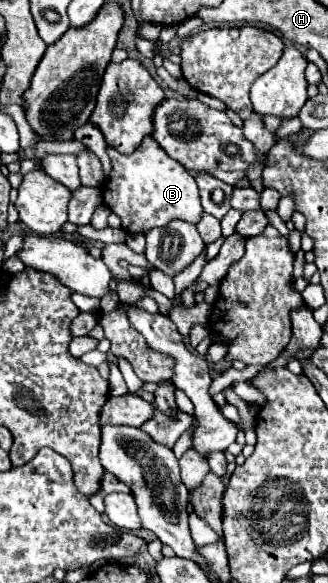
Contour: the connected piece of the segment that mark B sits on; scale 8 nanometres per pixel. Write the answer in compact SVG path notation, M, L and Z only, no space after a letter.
M146 137L132 155L120 155L108 147L112 159L112 177L102 187L104 205L122 219L126 233L146 235L154 227L166 227L174 219L198 223L202 219L202 205L196 179L174 159L170 159L152 137Z

